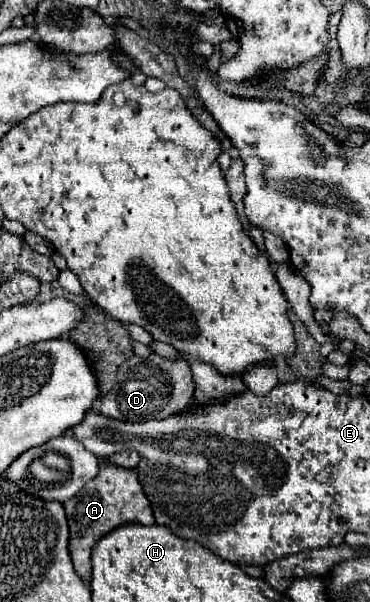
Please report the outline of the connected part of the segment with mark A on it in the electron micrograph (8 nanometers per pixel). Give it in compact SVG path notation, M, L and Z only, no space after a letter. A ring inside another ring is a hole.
M100 459L100 473L92 481L88 481L80 489L80 493L76 493L76 497L72 497L70 501L64 501L62 505L66 509L68 527L70 527L70 555L72 555L74 571L86 583L90 583L92 579L90 555L98 539L102 539L106 533L114 531L116 527L122 527L128 523L154 525L154 515L146 495L140 489L136 469L112 467L104 459Z

